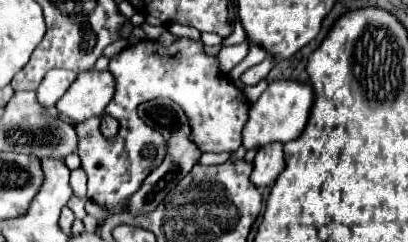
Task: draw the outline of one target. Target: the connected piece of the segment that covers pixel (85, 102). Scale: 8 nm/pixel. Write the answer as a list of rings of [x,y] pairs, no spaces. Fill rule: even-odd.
[[[91,69],[77,75],[75,83],[57,103],[57,109],[77,123],[93,115],[101,117],[105,137],[111,139],[119,131],[119,123],[105,111],[105,107],[113,99],[113,93],[115,93],[115,77],[111,75],[111,71]]]

